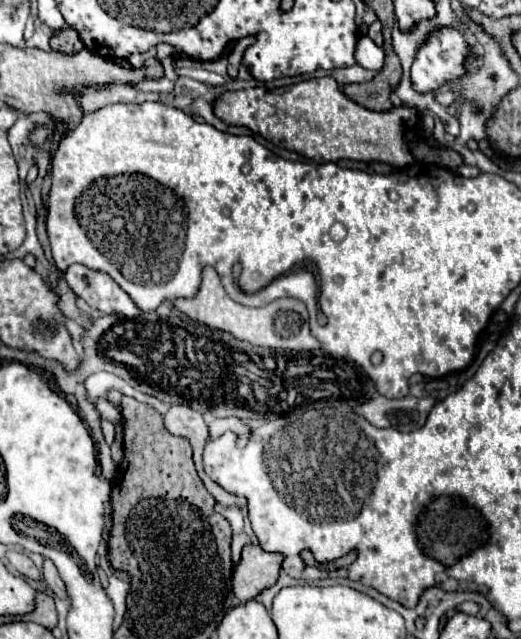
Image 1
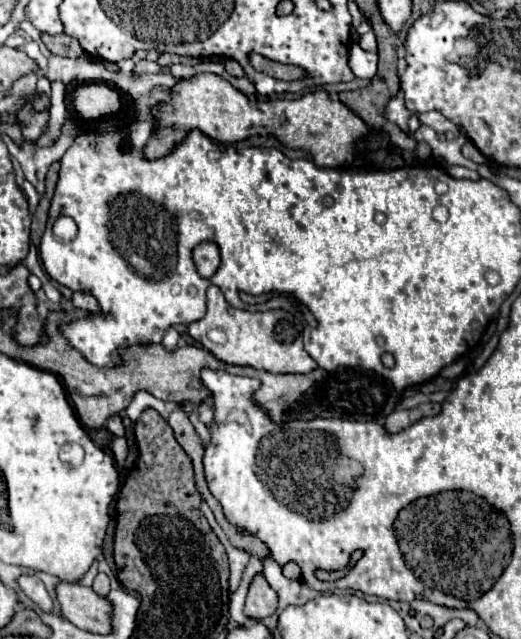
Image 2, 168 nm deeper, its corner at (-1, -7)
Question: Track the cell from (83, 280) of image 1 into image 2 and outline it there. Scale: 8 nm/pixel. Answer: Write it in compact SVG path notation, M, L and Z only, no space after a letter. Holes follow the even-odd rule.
M74 291L72 295L72 303L74 307L80 307L84 311L90 311L90 313L100 313L100 305L96 301L96 297L92 297L90 293L80 293L80 291Z

